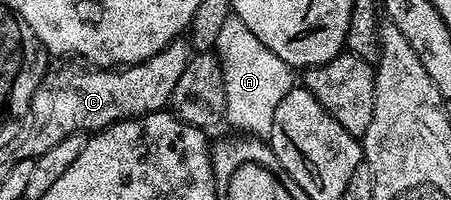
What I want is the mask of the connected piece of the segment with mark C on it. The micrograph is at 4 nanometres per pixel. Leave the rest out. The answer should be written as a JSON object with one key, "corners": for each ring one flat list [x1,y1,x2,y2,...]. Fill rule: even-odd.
{"corners":[[179,37,143,63,131,63,117,69,74,67,64,72,55,81,54,87,49,87,49,82,43,81,30,102,27,149,37,152,47,144,64,141,64,137,69,135,103,131,120,119,139,119,141,115,163,110,170,103,172,89,176,89,176,81,180,81,191,58,189,42]]}

